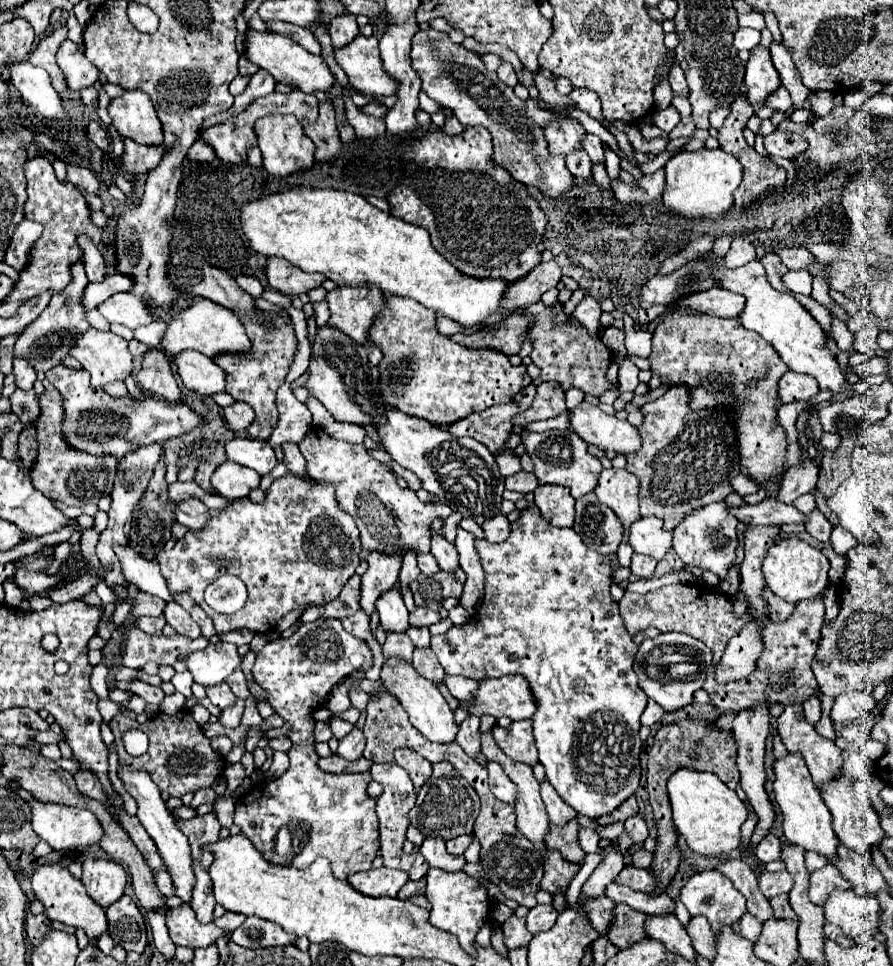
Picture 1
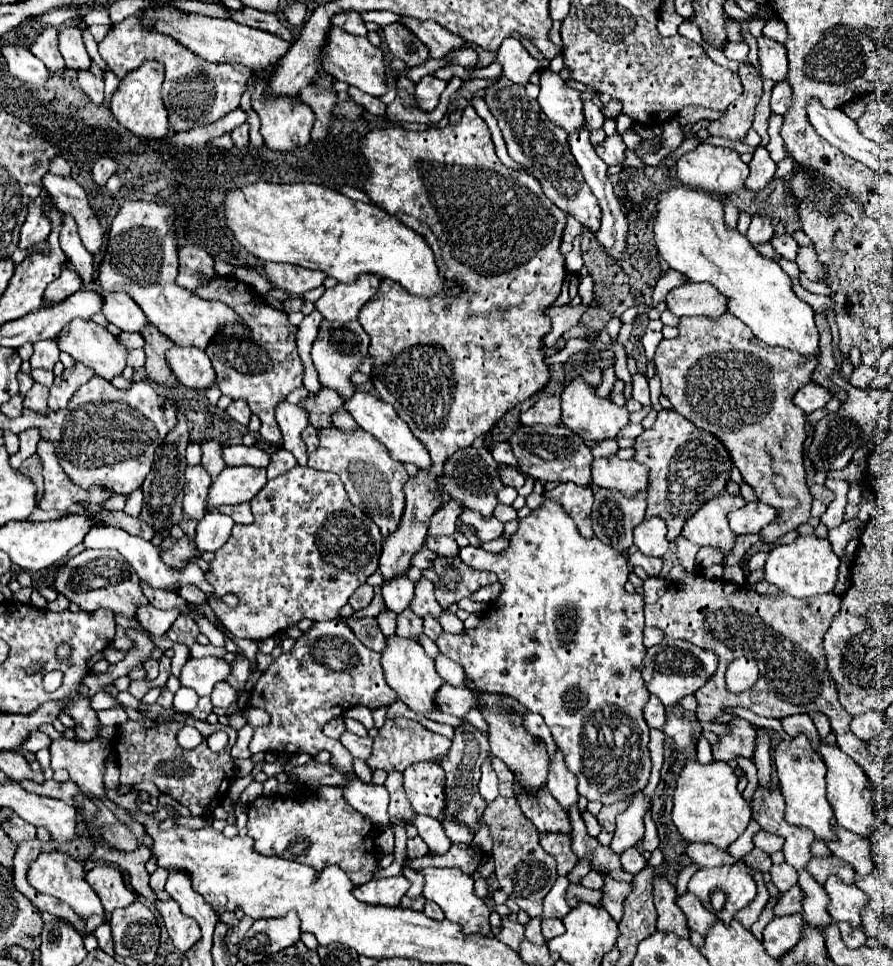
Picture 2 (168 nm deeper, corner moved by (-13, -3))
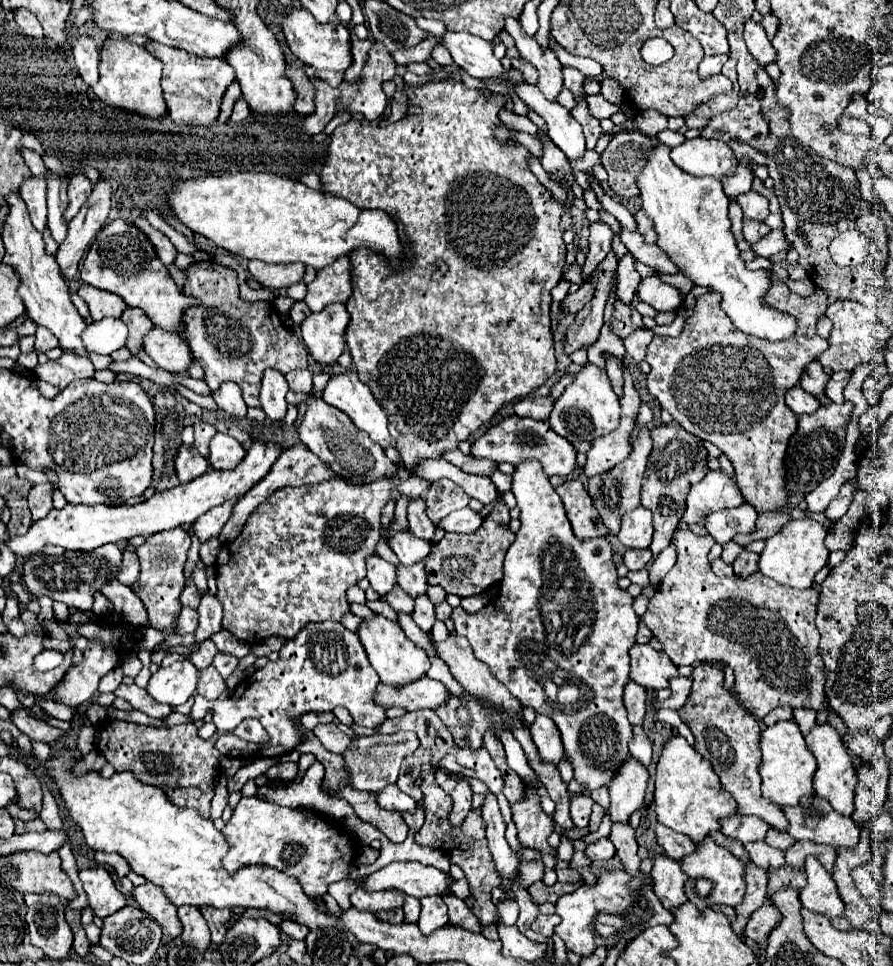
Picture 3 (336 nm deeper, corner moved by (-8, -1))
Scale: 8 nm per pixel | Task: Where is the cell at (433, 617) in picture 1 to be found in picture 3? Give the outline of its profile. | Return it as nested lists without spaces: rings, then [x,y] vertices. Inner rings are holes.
[[[423,561],[415,563],[415,565],[397,565],[397,583],[399,587],[411,595],[411,597],[417,597],[421,593],[427,591],[427,577],[425,577],[425,571],[423,571]]]

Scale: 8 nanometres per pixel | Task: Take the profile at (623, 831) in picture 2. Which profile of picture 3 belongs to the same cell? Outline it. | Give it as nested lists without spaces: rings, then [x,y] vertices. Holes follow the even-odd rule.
[[[627,757],[627,761],[623,761],[623,765],[617,769],[615,777],[609,783],[611,821],[629,821],[629,815],[635,809],[643,807],[647,781],[649,773],[643,763],[635,757]]]

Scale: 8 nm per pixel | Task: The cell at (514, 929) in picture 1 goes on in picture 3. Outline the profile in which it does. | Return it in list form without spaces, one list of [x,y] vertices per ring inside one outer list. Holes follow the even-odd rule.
[[[423,765],[421,769],[421,791],[425,793],[423,807],[425,807],[425,823],[415,835],[415,843],[419,845],[431,845],[435,849],[443,849],[451,861],[451,865],[457,865],[463,869],[465,879],[469,881],[469,891],[471,895],[467,897],[467,905],[473,911],[473,915],[479,919],[481,925],[489,925],[491,921],[497,921],[497,909],[495,903],[491,901],[491,889],[499,885],[499,875],[495,873],[495,867],[491,865],[491,853],[487,847],[487,837],[485,837],[485,821],[481,817],[481,809],[471,809],[469,815],[463,819],[461,825],[451,825],[449,823],[449,813],[451,813],[451,797],[443,793],[443,789],[435,783],[435,769],[433,765]]]

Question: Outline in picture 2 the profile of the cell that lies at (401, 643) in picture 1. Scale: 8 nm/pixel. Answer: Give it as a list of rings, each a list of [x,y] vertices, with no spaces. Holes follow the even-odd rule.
[[[410,609],[408,611],[402,611],[398,615],[398,629],[396,629],[396,635],[398,637],[404,637],[404,639],[412,639],[412,641],[420,641],[418,637],[422,635],[422,619],[416,617]]]

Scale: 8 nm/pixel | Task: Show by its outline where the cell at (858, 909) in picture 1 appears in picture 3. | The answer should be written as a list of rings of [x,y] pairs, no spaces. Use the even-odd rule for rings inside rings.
[[[807,857],[805,875],[807,885],[799,891],[803,907],[815,913],[823,913],[829,919],[839,917],[843,913],[843,901],[831,879],[831,873],[815,857]]]

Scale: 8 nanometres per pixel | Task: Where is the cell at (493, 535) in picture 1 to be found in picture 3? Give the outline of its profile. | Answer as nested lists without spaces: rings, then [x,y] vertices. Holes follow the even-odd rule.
[[[465,507],[449,513],[449,517],[443,517],[443,521],[439,521],[435,527],[445,529],[447,533],[473,533],[481,527],[481,521],[483,517],[479,513],[475,513],[471,507]]]

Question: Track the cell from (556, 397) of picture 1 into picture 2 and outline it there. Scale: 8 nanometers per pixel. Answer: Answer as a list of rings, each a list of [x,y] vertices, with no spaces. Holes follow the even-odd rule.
[[[550,395],[550,397],[542,397],[540,401],[536,401],[528,411],[524,411],[520,415],[520,423],[522,425],[560,425],[560,395]]]

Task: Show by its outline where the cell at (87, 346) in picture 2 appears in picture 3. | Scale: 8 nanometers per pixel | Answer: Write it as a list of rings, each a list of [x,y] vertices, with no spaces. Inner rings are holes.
[[[19,191],[7,193],[7,205],[9,205],[9,213],[7,213],[7,221],[3,225],[3,233],[1,233],[5,249],[7,249],[3,263],[11,265],[21,281],[19,295],[25,303],[27,315],[37,325],[51,329],[51,333],[59,339],[59,345],[65,351],[75,351],[77,355],[87,357],[89,351],[83,347],[83,341],[81,341],[81,333],[85,331],[87,325],[85,325],[83,317],[77,313],[75,305],[71,303],[71,297],[69,297],[63,277],[59,277],[59,265],[55,265],[55,253],[49,255],[45,251],[43,235],[37,229],[33,229],[29,213],[27,213],[27,205],[23,205]]]

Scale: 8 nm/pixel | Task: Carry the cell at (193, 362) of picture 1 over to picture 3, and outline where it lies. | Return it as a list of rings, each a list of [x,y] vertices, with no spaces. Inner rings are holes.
[[[153,327],[147,337],[143,337],[143,351],[169,373],[185,373],[191,365],[187,341],[175,333],[165,335],[159,327]]]

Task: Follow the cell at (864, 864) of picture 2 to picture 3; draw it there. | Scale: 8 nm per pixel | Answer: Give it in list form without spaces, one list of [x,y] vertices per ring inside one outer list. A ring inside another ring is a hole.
[[[817,795],[803,797],[797,807],[783,809],[789,827],[787,833],[795,841],[827,843],[833,847],[855,847],[859,829],[851,817],[835,813],[827,801]]]

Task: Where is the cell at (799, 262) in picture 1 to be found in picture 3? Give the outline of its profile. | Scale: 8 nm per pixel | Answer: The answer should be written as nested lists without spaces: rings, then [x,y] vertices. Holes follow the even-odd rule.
[[[743,217],[743,237],[749,245],[757,243],[767,233],[769,233],[769,227],[763,221],[751,221],[751,219]]]

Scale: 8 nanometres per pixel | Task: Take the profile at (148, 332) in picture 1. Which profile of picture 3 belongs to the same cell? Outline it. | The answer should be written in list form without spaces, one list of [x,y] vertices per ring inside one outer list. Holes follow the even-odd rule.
[[[103,319],[93,321],[83,331],[83,345],[99,355],[111,355],[113,351],[121,349],[127,341],[127,327],[121,319]]]

